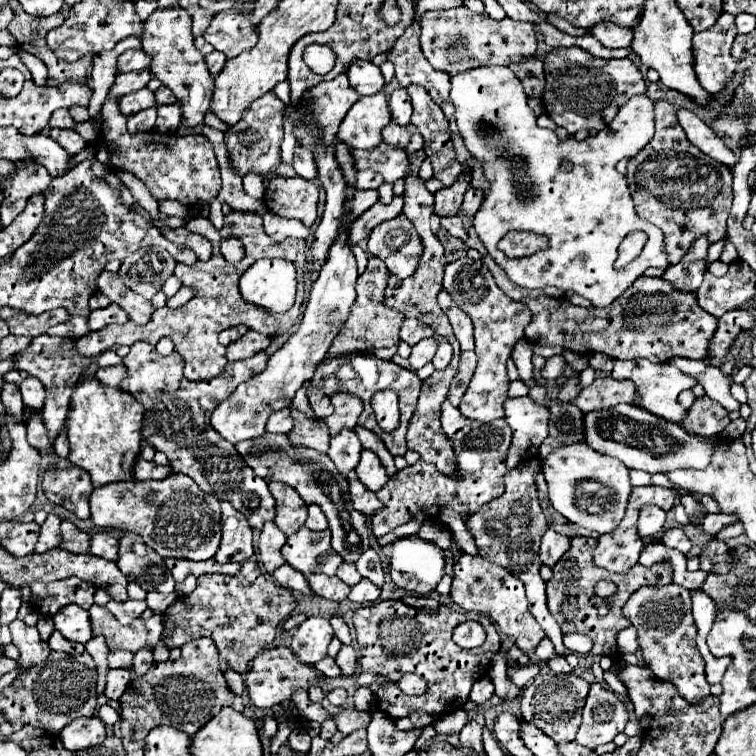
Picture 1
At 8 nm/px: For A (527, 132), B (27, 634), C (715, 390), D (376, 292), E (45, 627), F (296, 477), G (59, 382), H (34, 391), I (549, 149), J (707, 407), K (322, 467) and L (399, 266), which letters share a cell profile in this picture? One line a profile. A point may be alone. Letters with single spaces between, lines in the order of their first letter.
A I
B
C
D
E
F K
G
H
J
L

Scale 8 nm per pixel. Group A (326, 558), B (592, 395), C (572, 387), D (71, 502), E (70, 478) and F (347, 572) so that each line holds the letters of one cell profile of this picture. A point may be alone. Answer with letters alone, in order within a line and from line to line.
A
B
C
D E
F

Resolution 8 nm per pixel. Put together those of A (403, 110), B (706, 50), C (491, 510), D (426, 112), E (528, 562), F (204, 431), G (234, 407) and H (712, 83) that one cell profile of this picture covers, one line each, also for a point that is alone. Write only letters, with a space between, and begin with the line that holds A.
A
B H
C E
D
F
G

